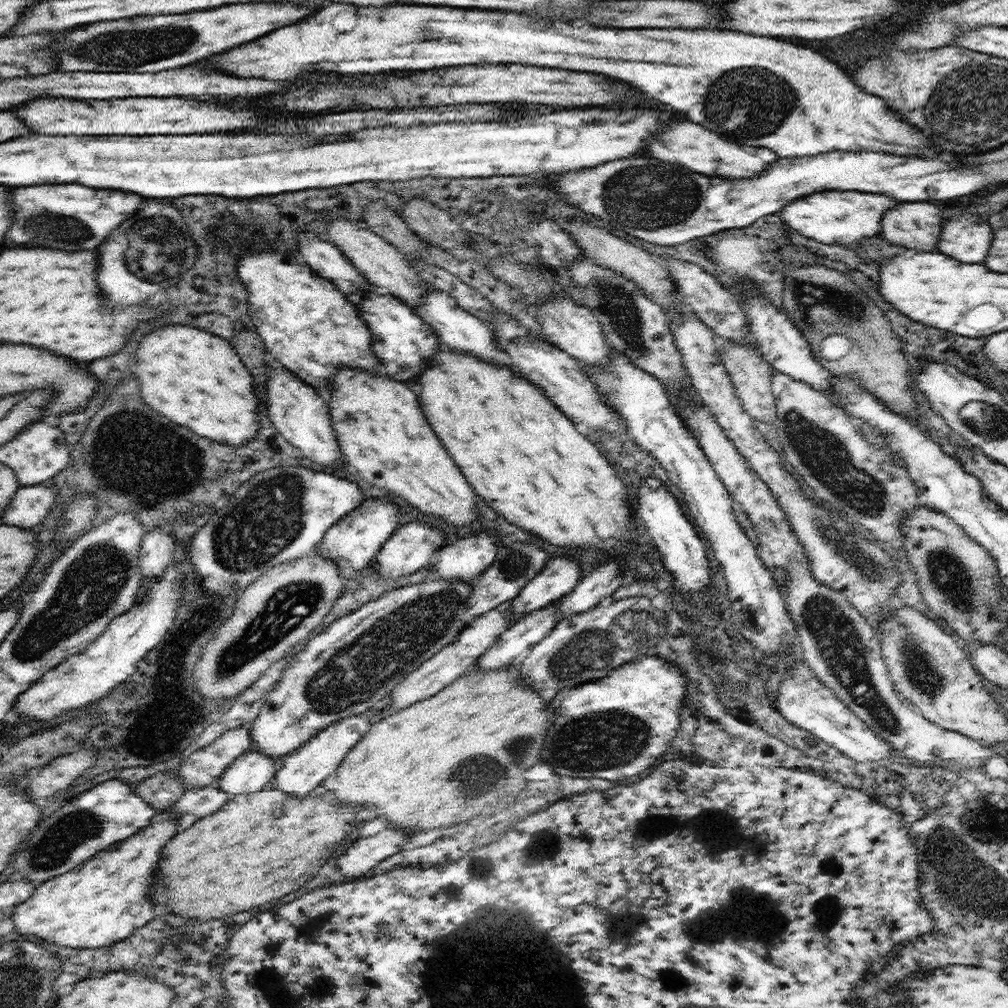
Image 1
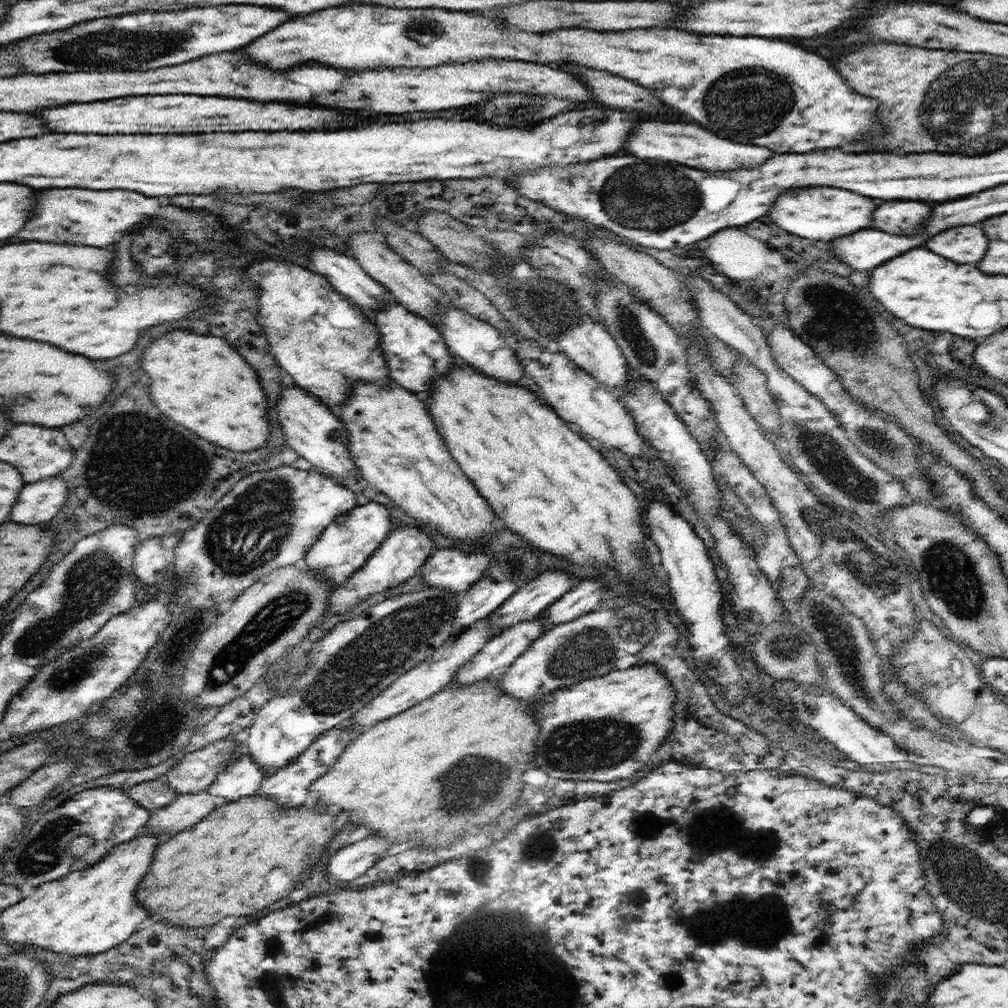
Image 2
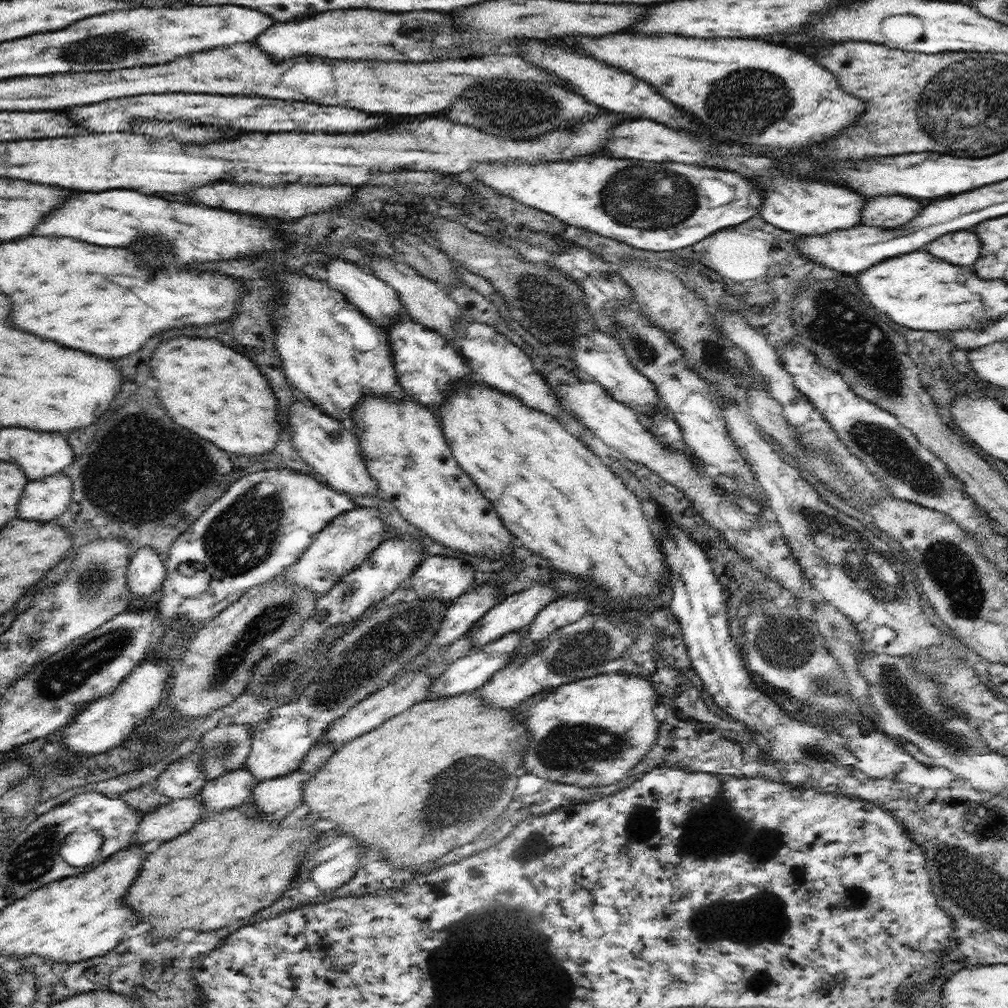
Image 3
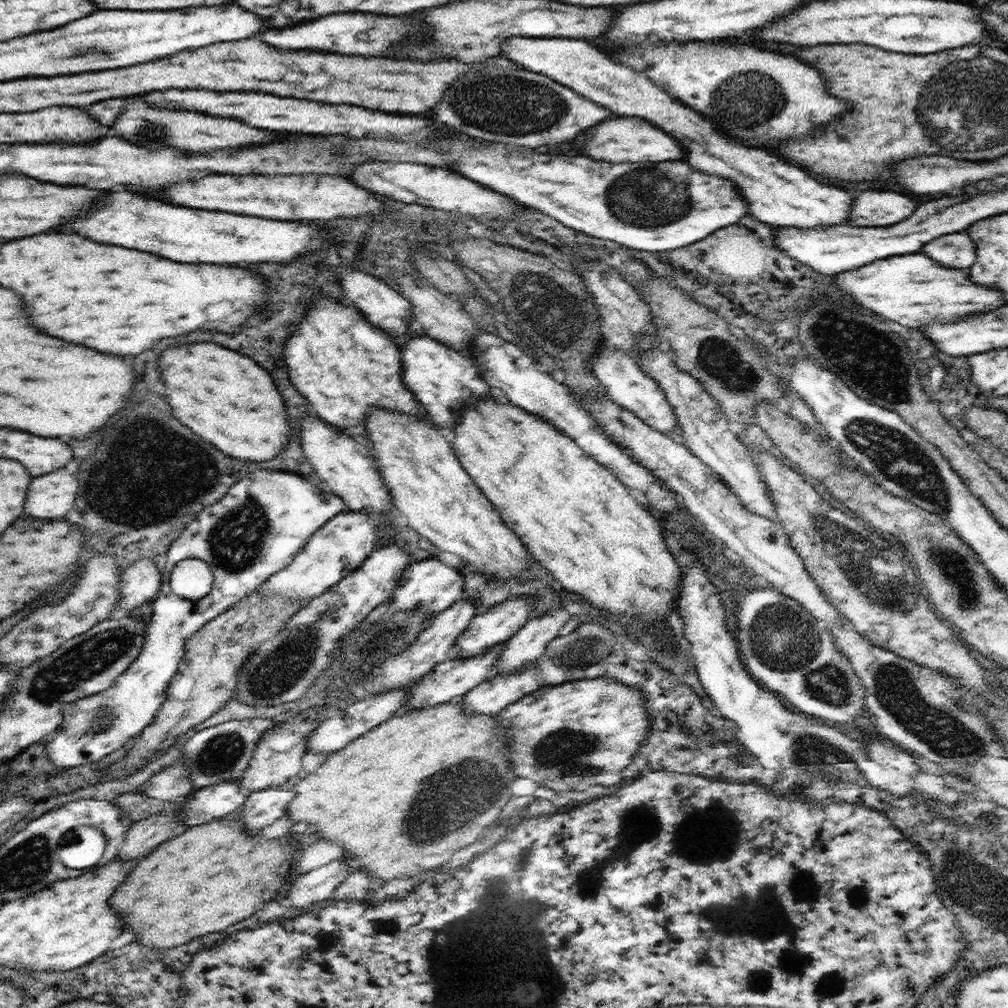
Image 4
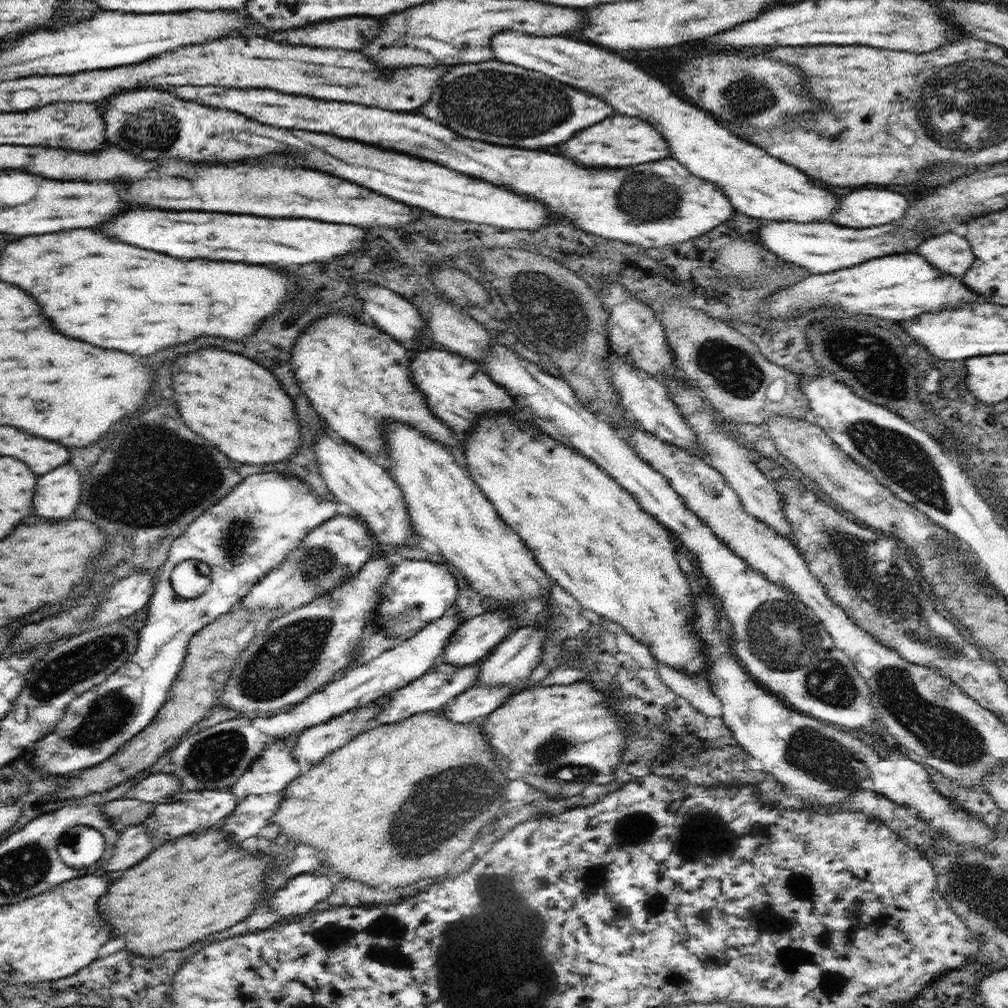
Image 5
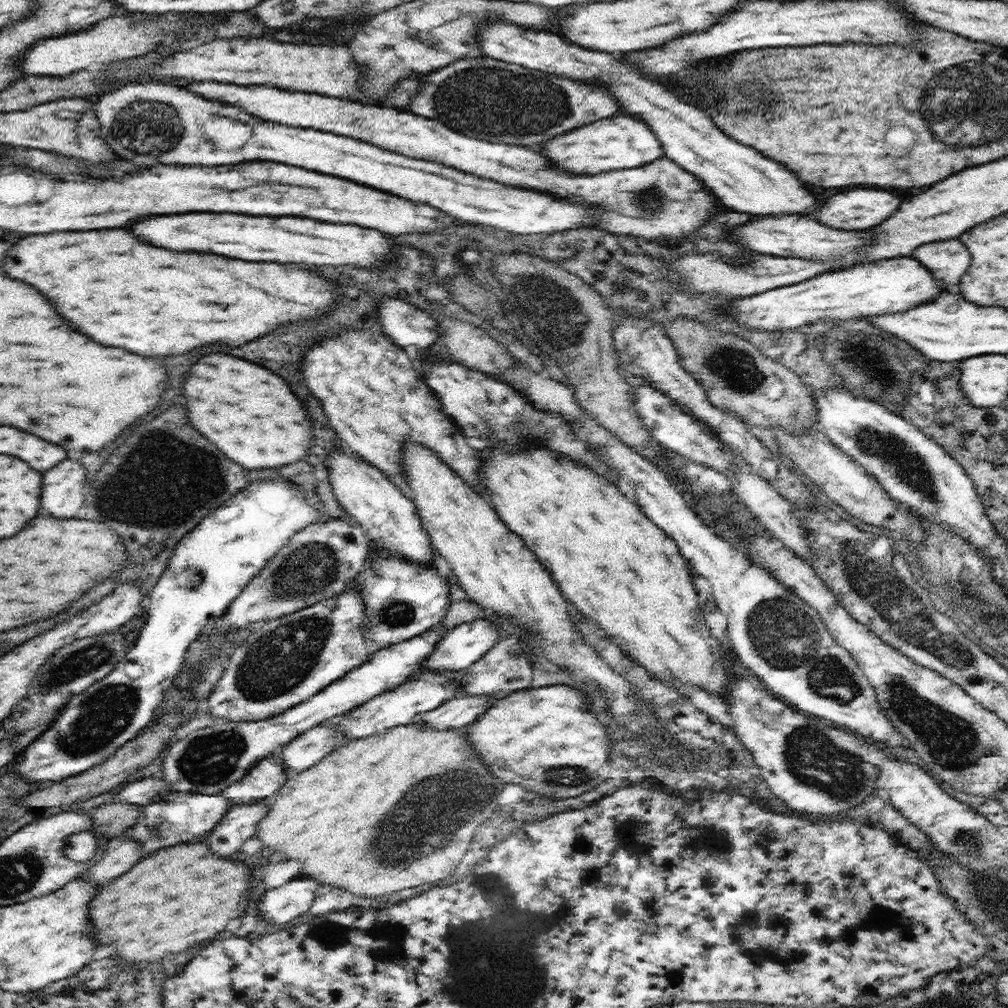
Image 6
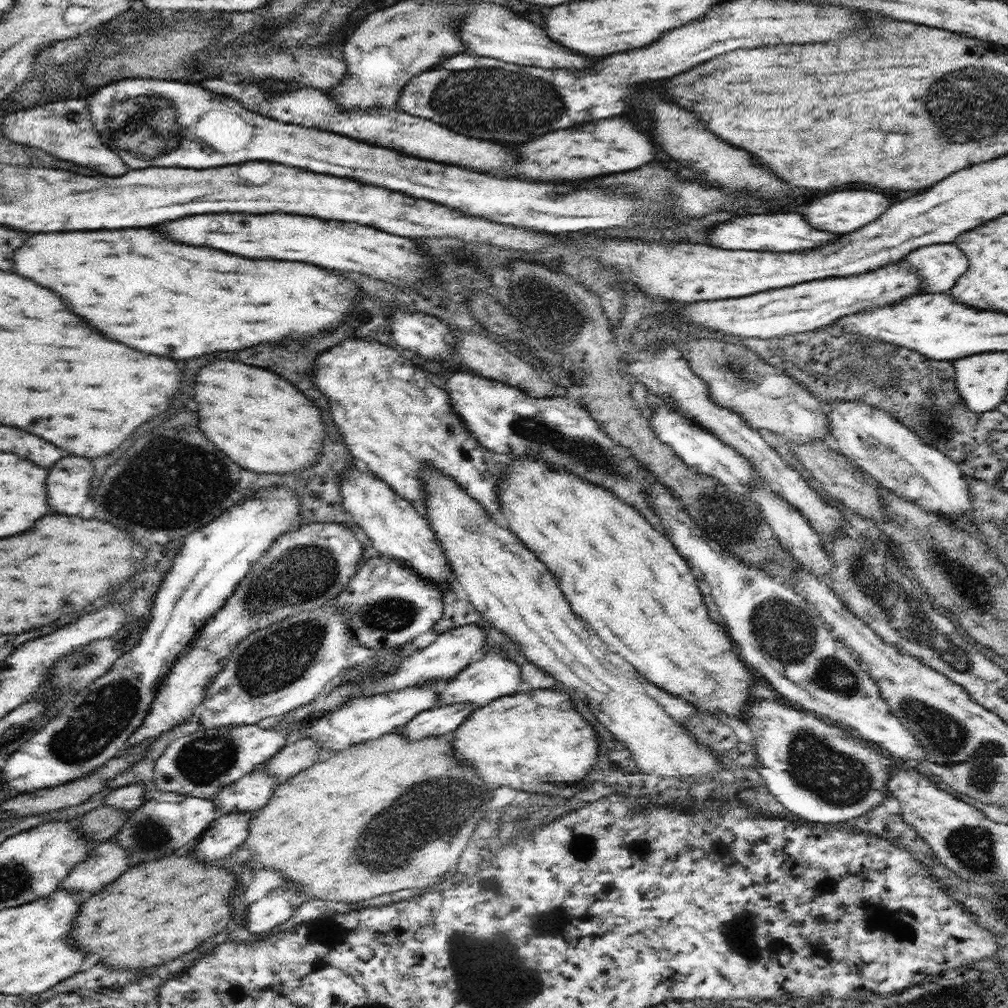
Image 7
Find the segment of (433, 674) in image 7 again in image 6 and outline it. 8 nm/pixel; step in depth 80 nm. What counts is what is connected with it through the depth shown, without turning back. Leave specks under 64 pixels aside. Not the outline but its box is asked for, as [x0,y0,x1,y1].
[418,618,498,673]

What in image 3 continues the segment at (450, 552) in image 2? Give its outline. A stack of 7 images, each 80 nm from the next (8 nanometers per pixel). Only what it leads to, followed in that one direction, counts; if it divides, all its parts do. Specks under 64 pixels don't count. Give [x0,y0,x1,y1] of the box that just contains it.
[408,554,474,603]

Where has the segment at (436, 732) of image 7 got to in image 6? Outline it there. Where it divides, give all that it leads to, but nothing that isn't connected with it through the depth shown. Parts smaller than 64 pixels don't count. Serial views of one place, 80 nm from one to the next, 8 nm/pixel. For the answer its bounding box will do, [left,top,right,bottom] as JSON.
[418,693,497,733]

